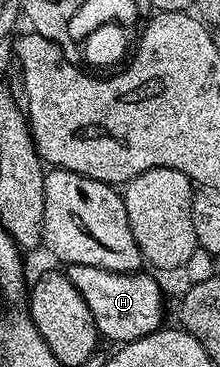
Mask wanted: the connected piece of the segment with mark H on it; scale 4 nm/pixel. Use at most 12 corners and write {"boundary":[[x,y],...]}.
{"boundary":[[64,273],[99,335],[135,342],[163,325],[153,273]]}

